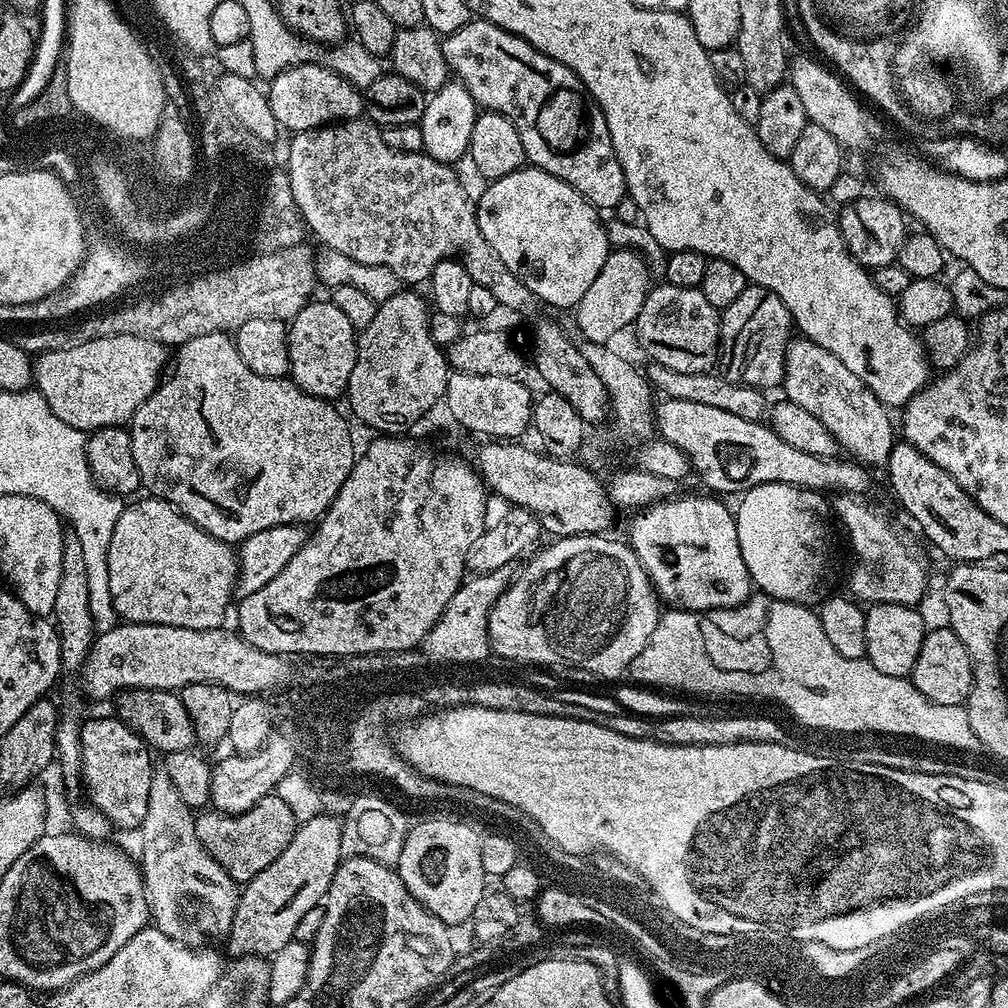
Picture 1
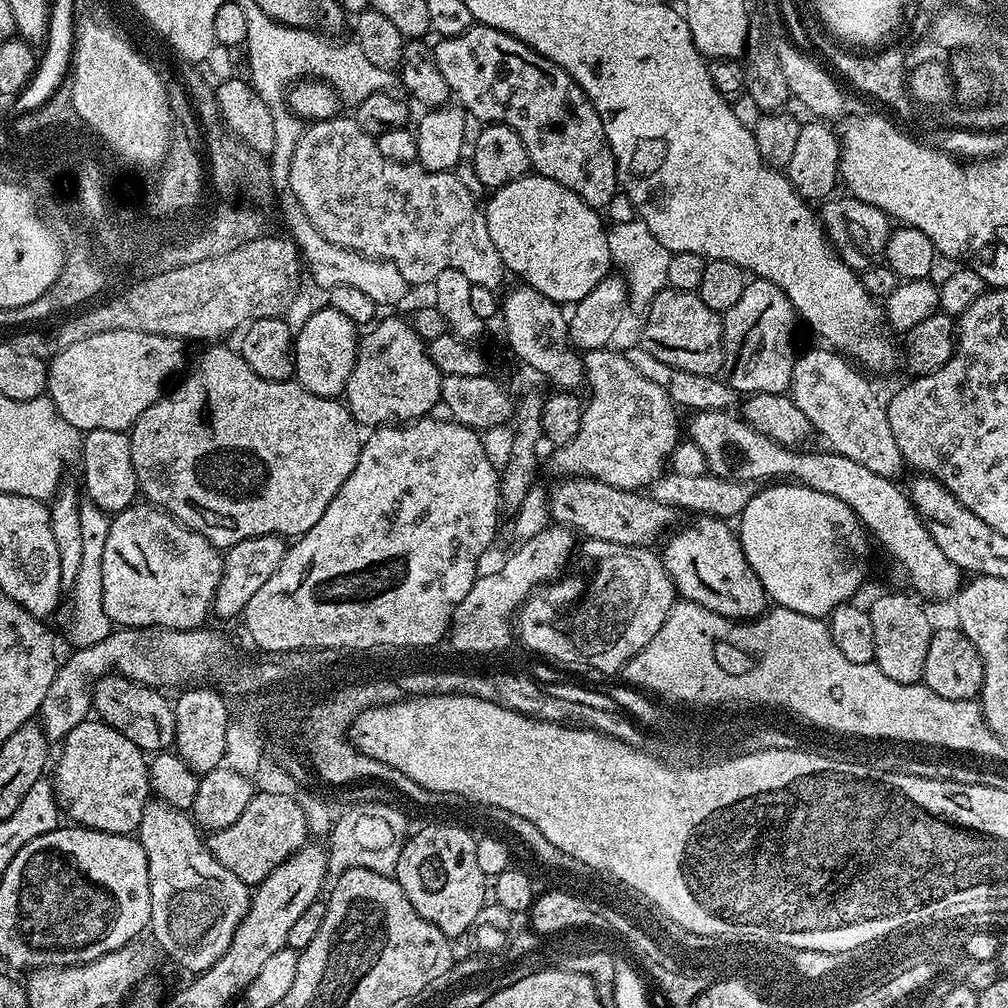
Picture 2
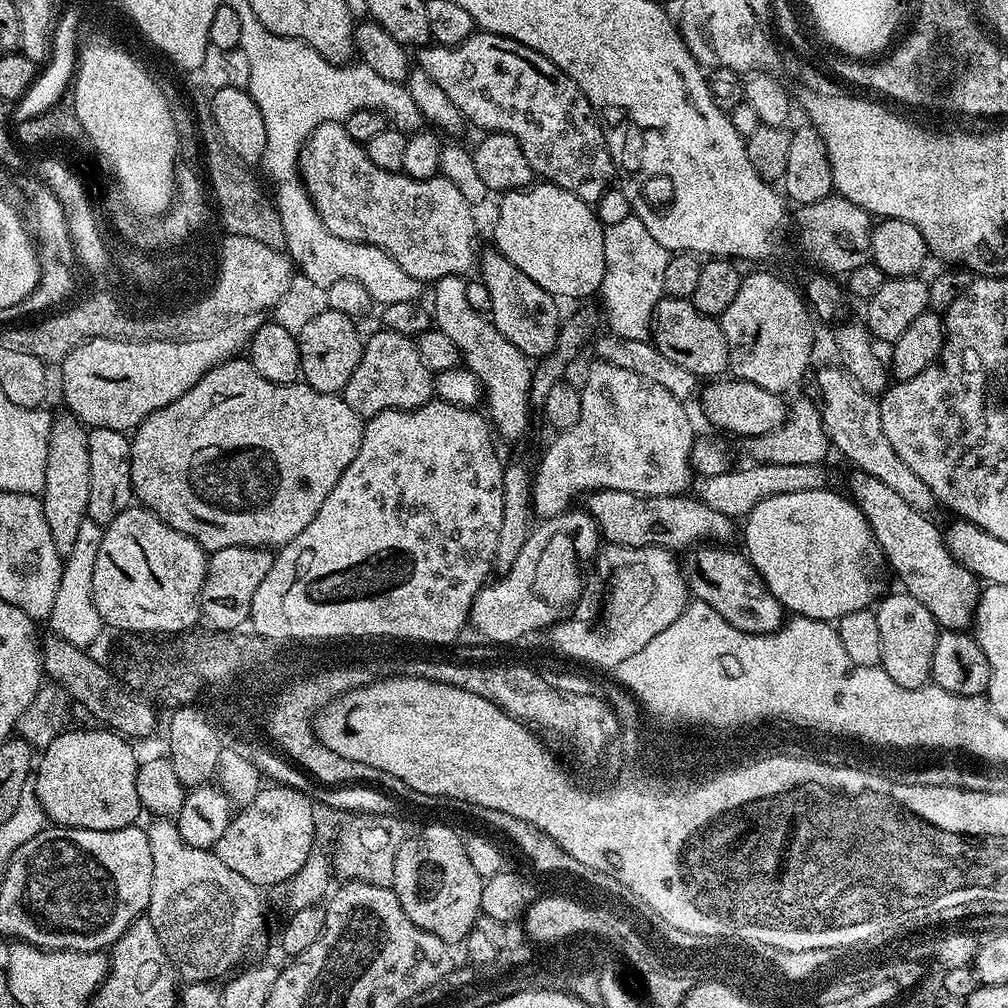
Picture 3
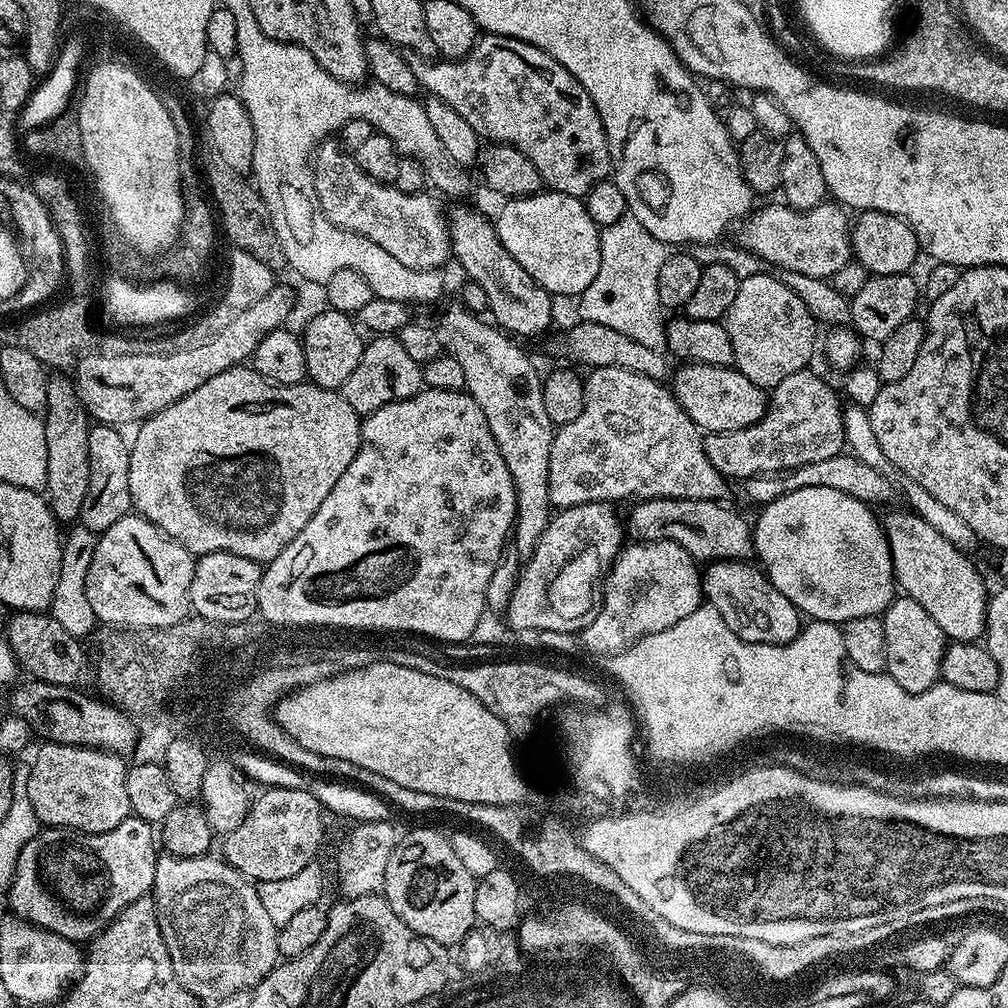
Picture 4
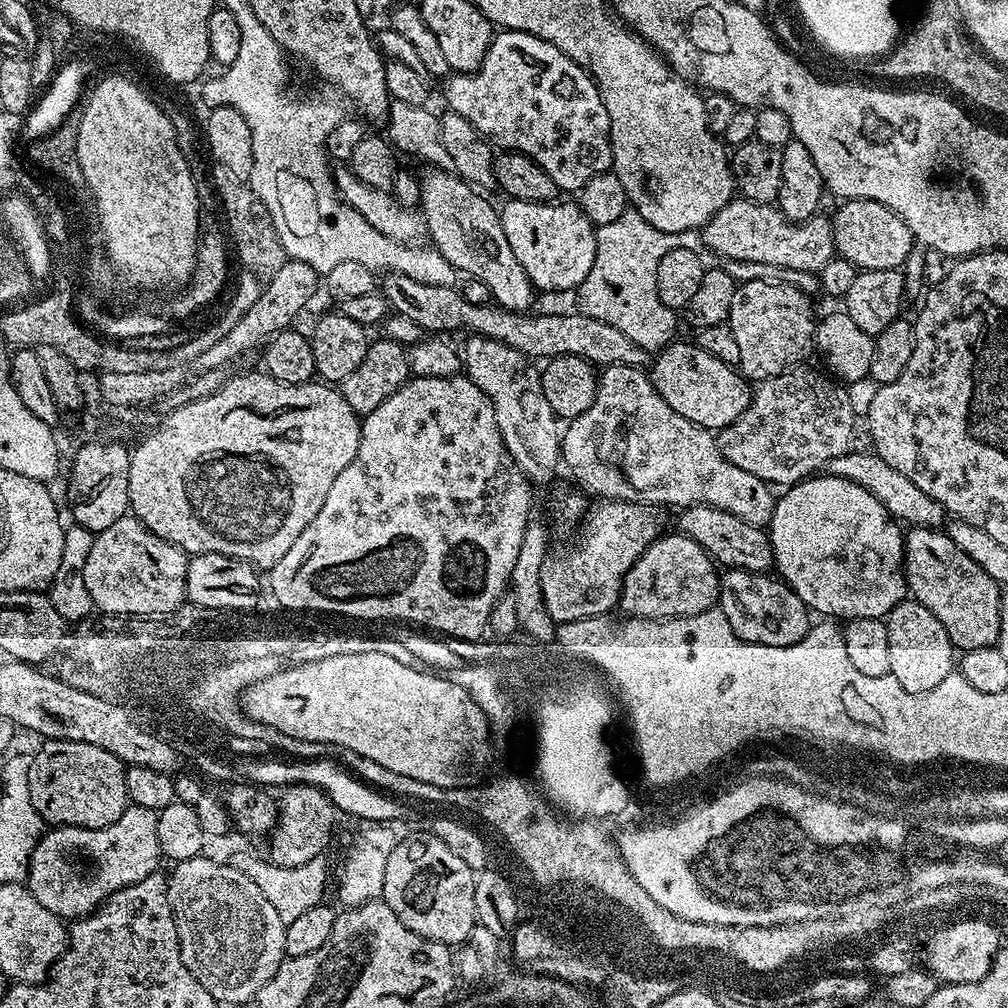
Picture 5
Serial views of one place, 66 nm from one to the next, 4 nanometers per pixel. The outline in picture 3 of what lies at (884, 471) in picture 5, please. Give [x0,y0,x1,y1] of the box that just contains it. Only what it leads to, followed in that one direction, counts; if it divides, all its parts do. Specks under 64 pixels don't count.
[695,462,830,522]

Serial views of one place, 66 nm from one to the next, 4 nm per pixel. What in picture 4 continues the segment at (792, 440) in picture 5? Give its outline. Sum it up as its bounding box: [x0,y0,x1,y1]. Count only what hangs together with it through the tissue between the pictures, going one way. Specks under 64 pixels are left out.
[703,370,846,482]

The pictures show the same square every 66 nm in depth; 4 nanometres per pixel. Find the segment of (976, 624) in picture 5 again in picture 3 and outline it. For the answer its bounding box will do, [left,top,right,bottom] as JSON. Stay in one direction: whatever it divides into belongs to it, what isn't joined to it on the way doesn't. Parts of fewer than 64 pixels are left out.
[847,470,978,630]

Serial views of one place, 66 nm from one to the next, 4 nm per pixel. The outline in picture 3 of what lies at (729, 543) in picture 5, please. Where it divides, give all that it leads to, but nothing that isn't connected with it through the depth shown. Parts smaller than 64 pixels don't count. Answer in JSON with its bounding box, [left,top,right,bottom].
[586,490,734,550]

